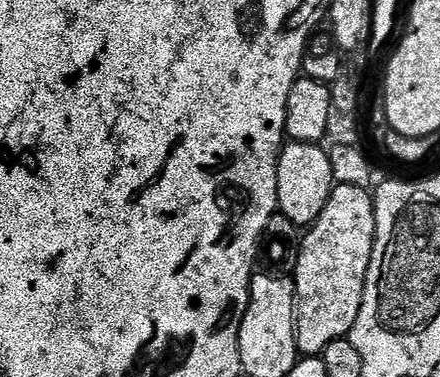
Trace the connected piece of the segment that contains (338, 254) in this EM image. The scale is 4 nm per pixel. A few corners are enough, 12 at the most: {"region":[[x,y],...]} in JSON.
{"region":[[335,185],[293,272],[296,340],[320,356],[360,316],[370,190]]}

